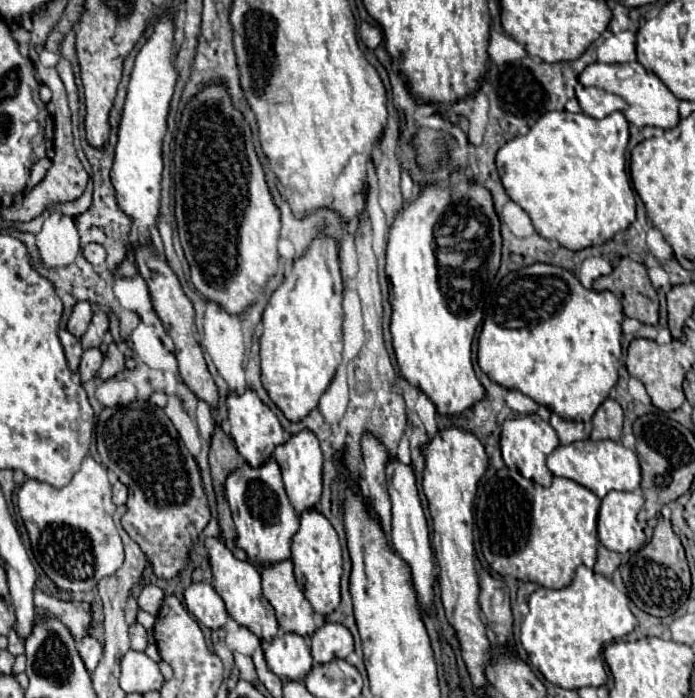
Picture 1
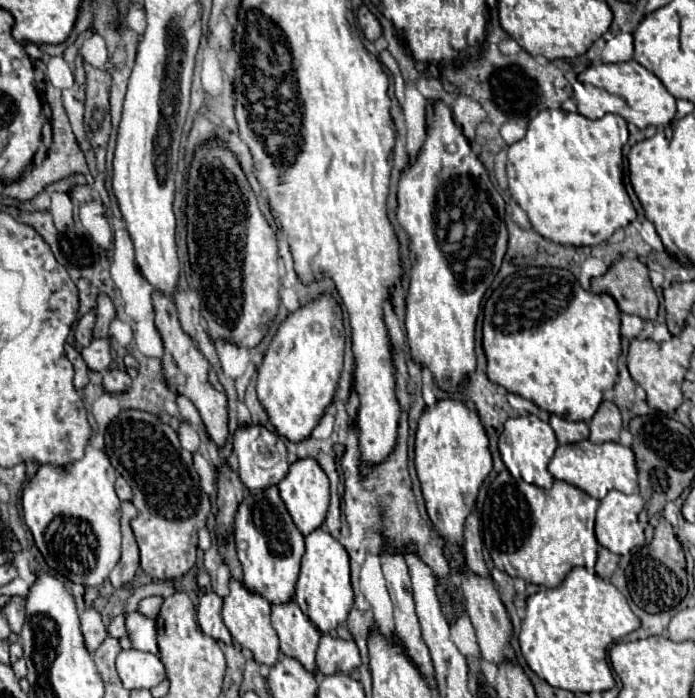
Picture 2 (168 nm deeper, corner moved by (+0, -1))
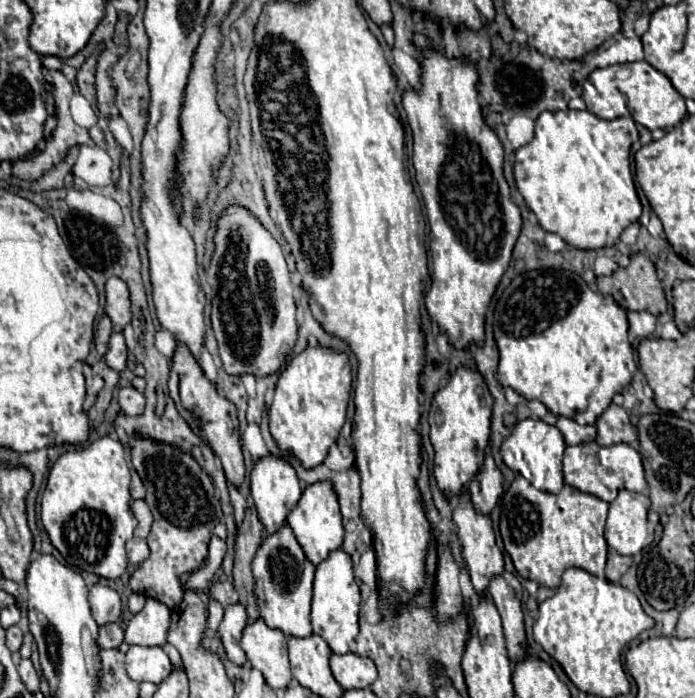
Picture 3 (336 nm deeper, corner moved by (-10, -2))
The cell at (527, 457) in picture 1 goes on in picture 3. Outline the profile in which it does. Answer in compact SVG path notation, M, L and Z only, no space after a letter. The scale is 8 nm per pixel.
M523 419L515 425L515 431L503 441L501 457L509 469L523 475L533 487L549 493L559 493L563 489L563 473L561 473L561 457L565 451L565 439L555 425L549 425L541 419Z

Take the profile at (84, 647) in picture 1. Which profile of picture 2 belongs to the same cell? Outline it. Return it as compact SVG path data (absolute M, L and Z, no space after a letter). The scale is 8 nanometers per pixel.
M87 608L81 614L81 632L85 636L85 644L89 652L93 652L107 638L107 630L101 620L101 614L95 608Z

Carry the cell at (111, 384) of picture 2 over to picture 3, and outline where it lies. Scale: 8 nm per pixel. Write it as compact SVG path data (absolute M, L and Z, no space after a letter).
M121 387L119 393L117 393L117 401L119 401L119 407L127 415L139 415L139 413L143 413L145 395L139 393L135 387Z

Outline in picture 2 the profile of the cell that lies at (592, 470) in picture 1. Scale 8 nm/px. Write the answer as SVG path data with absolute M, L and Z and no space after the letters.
M589 440L577 444L565 444L555 450L555 456L549 462L549 472L555 480L563 480L579 490L587 492L595 500L603 500L609 490L619 490L631 494L637 490L637 468L633 450L617 442L593 444Z

